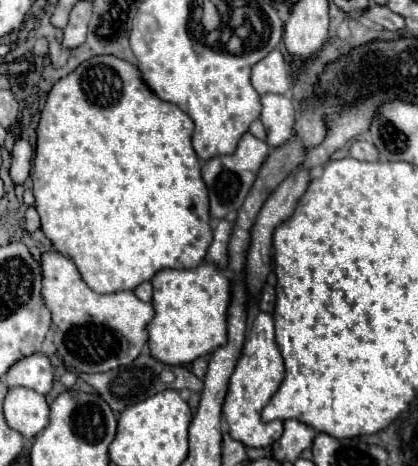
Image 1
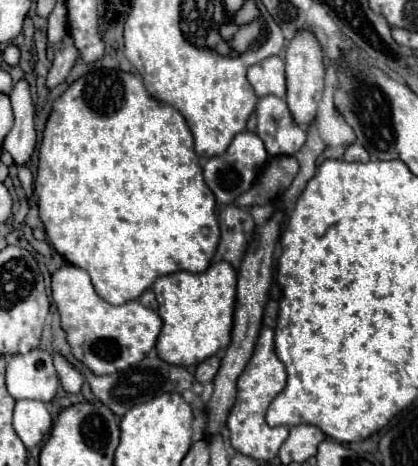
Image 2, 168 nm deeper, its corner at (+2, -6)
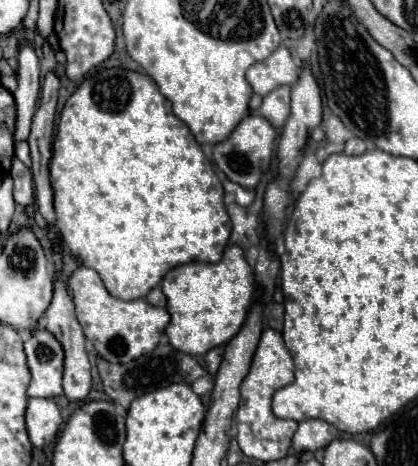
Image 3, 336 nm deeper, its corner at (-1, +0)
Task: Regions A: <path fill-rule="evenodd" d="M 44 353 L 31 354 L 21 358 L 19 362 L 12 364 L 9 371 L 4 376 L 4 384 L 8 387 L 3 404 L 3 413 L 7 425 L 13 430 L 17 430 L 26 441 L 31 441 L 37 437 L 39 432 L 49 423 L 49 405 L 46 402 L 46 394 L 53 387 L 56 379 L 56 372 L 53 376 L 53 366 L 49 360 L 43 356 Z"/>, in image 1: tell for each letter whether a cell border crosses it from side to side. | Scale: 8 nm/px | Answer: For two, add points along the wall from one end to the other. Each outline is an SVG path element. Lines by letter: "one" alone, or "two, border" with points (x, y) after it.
A: two, border (8, 388), (14, 386), (28, 387), (44, 395)

